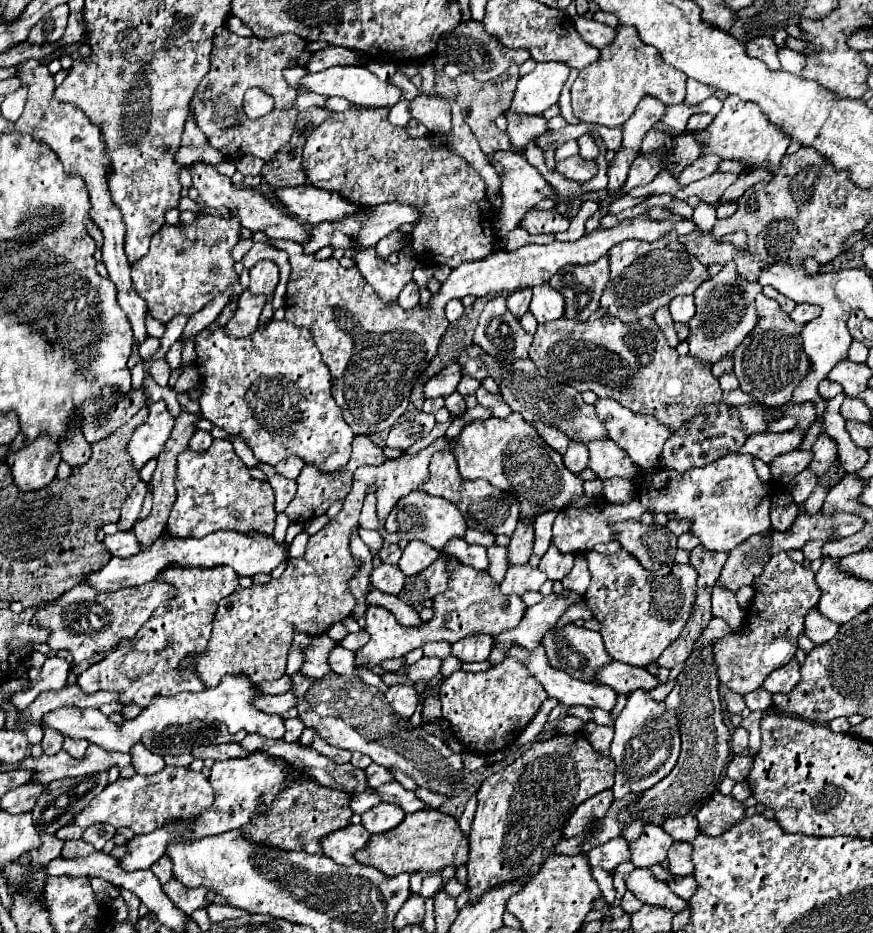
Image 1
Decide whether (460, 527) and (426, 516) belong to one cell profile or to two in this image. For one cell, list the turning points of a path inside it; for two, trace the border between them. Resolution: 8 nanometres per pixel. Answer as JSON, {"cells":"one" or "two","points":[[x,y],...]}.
{"cells":"one","points":[[443,527]]}

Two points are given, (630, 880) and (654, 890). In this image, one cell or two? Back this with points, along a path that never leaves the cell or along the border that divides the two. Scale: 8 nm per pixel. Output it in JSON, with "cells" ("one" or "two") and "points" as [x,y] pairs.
{"cells":"one","points":[[642,882]]}

